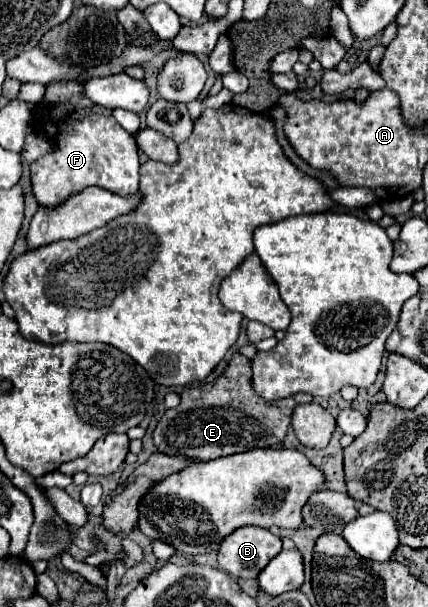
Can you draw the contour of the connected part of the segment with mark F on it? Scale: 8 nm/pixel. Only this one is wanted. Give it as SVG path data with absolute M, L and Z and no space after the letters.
M45 109L33 113L33 127L51 139L51 151L31 163L33 197L41 207L57 207L73 193L91 185L105 187L119 195L133 195L139 189L139 149L135 137L113 117L89 115L85 119L55 119L51 111Z

